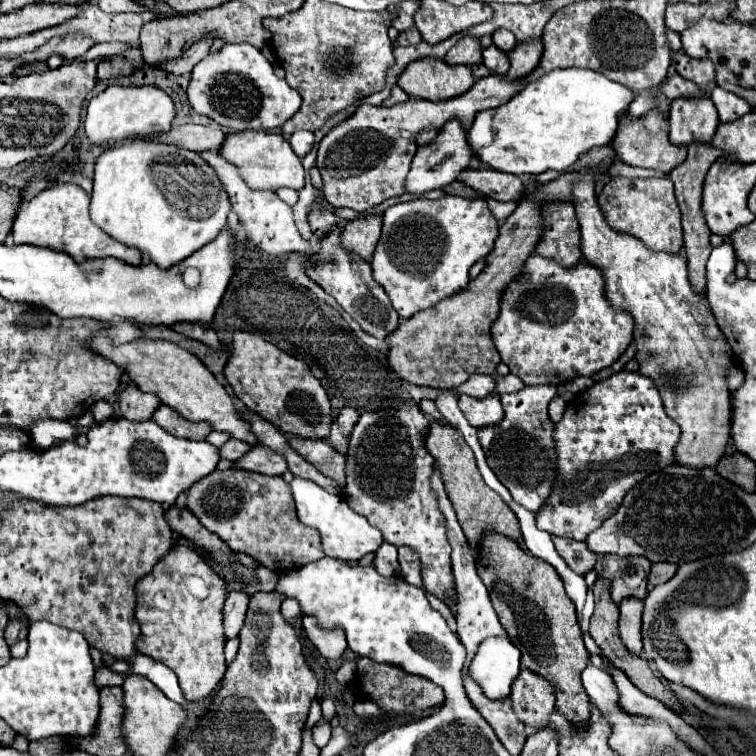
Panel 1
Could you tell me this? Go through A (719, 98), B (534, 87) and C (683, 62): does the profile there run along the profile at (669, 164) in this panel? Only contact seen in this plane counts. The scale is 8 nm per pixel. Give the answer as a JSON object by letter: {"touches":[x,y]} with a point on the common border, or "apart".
{"A":"apart","B":{"touches":[617,127]},"C":"apart"}

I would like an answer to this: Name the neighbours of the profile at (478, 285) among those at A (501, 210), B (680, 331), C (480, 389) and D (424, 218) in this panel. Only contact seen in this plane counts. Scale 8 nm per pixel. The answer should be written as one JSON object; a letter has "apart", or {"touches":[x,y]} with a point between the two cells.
{"A":{"touches":[509,214]},"B":{"touches":[575,182]},"C":{"touches":[473,374]},"D":{"touches":[437,302]}}

